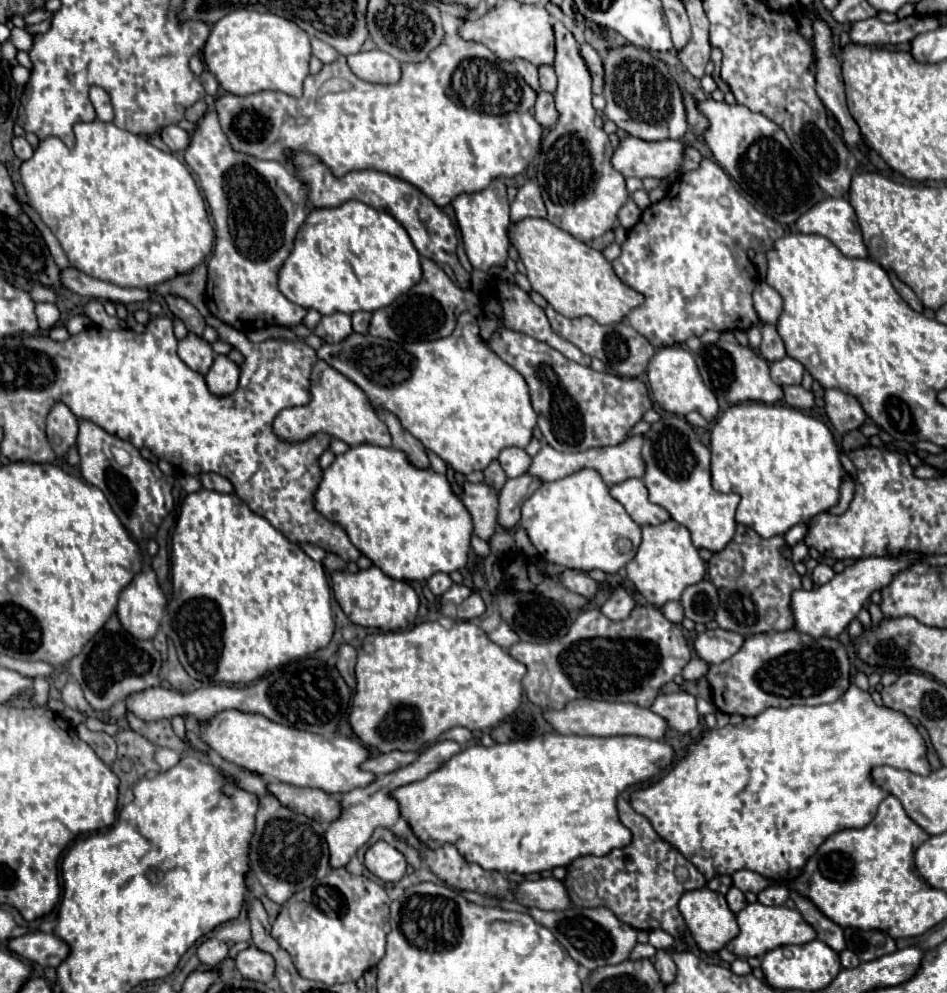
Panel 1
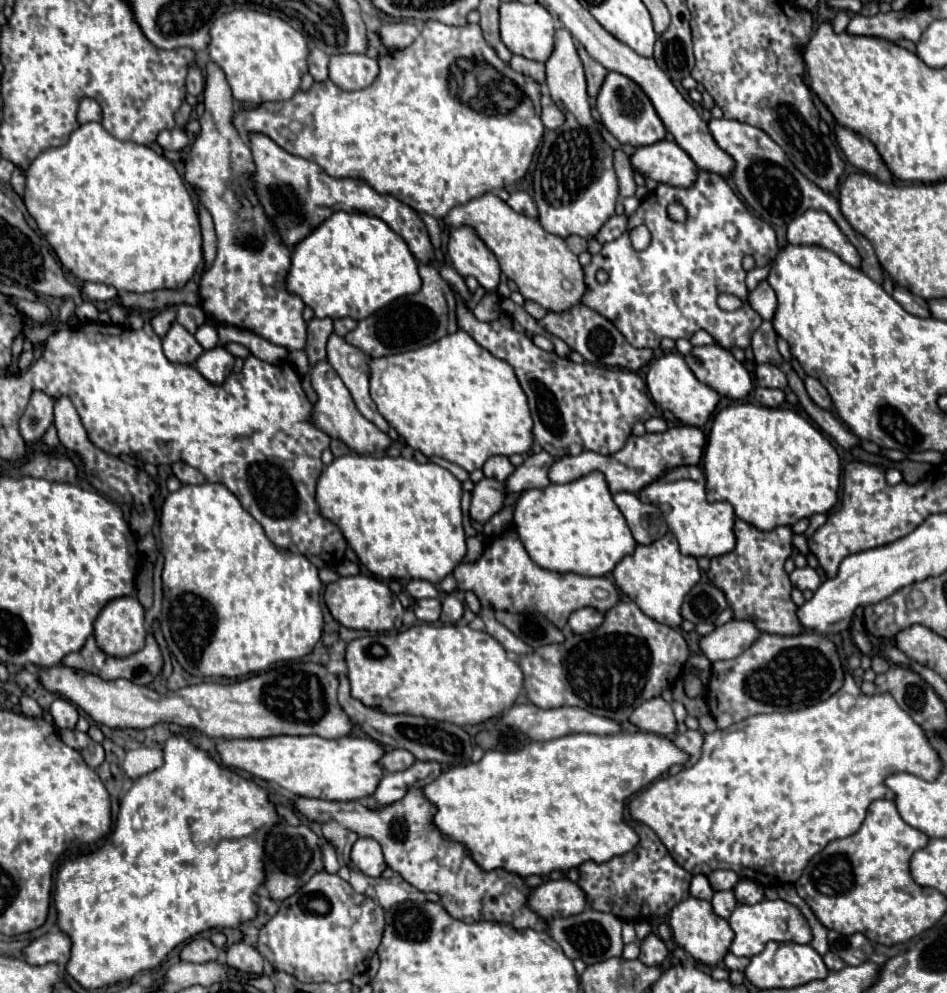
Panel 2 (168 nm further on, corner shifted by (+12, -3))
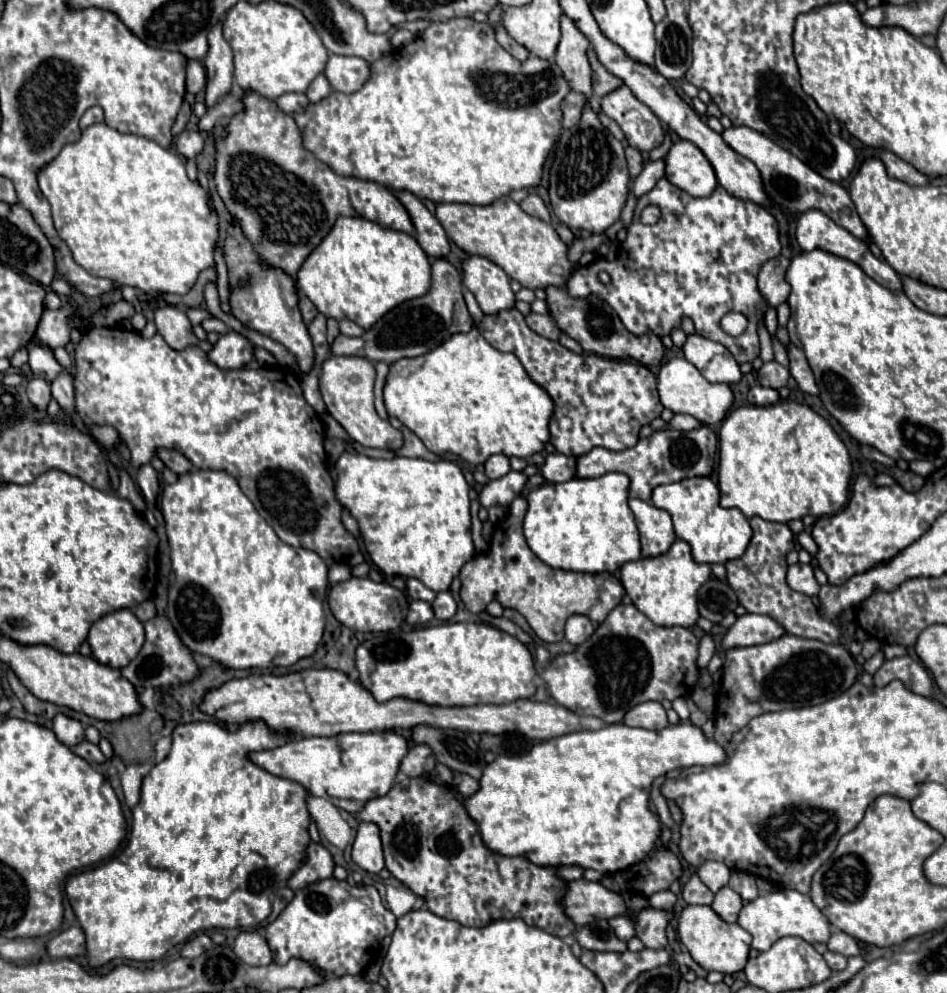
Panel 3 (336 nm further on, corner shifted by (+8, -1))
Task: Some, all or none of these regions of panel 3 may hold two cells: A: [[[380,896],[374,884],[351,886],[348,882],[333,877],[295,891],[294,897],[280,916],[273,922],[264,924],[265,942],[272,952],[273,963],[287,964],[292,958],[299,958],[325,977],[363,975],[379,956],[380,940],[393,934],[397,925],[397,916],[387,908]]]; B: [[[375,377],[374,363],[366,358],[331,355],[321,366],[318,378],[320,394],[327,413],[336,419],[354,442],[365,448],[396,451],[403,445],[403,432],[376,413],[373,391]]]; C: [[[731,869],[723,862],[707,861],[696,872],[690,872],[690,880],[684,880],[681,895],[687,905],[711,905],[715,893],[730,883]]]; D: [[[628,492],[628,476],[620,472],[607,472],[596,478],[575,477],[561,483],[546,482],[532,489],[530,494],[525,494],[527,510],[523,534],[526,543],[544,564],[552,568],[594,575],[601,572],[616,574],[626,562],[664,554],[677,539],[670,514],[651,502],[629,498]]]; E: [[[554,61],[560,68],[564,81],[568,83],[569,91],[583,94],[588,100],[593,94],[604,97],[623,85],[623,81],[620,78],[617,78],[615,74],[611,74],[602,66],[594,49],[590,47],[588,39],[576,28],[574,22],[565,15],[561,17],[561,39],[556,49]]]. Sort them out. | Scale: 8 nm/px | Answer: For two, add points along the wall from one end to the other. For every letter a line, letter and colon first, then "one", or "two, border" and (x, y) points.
A: one
B: one
C: two, border (696, 872), (699, 879), (714, 893)
D: two, border (629, 498), (627, 504), (633, 514), (638, 530), (641, 556)
E: two, border (589, 45), (586, 48), (586, 56), (591, 70), (593, 93)

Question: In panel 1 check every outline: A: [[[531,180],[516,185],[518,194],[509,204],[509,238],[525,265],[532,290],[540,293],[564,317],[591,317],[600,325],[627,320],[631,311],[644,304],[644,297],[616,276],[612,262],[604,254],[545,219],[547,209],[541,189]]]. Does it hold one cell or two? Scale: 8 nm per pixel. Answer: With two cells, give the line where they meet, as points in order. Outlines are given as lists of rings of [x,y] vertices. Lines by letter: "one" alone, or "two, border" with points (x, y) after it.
A: two, border (544, 218), (528, 216), (511, 224)

